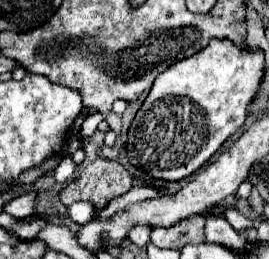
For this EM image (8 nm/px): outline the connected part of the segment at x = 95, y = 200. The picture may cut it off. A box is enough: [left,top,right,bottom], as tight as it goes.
[60,157,132,209]

